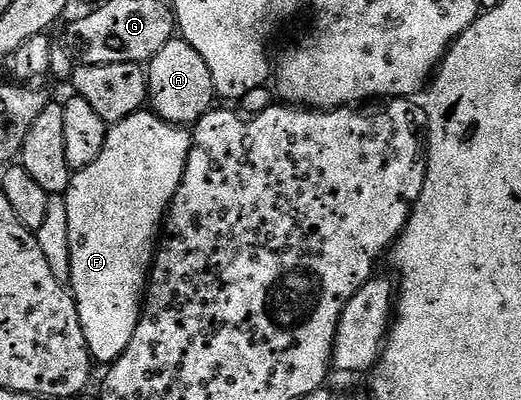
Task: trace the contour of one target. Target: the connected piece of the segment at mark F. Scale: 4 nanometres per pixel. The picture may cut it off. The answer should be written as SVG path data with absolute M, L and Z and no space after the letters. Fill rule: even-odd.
M145 108L115 123L106 136L102 156L98 156L90 168L73 173L72 183L64 195L70 219L70 289L76 299L82 332L93 363L116 362L118 356L126 352L126 344L130 344L134 328L138 328L150 267L162 234L162 223L168 213L168 205L180 187L191 147L192 135L185 127L171 126L151 109Z

